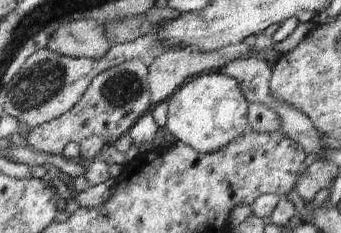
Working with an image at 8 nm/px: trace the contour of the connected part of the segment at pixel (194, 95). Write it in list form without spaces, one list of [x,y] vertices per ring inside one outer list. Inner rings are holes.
[[[212,72],[196,76],[182,85],[167,101],[166,129],[179,142],[186,143],[202,154],[218,152],[224,145],[249,130],[248,101],[237,81],[228,75]]]

